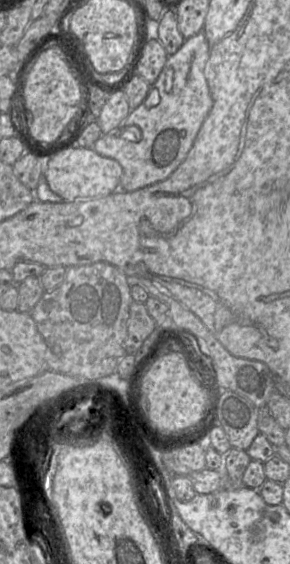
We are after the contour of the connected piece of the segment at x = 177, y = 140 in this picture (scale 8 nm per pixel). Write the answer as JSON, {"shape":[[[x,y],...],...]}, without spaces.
{"shape":[[[203,32],[188,38],[180,49],[168,59],[153,85],[157,89],[160,102],[152,108],[147,108],[144,102],[130,111],[128,117],[118,129],[102,136],[92,147],[103,157],[116,160],[123,169],[120,188],[125,192],[133,192],[166,180],[186,159],[194,140],[209,112],[213,107],[208,83],[205,77],[205,68],[210,57],[208,40]]]}

